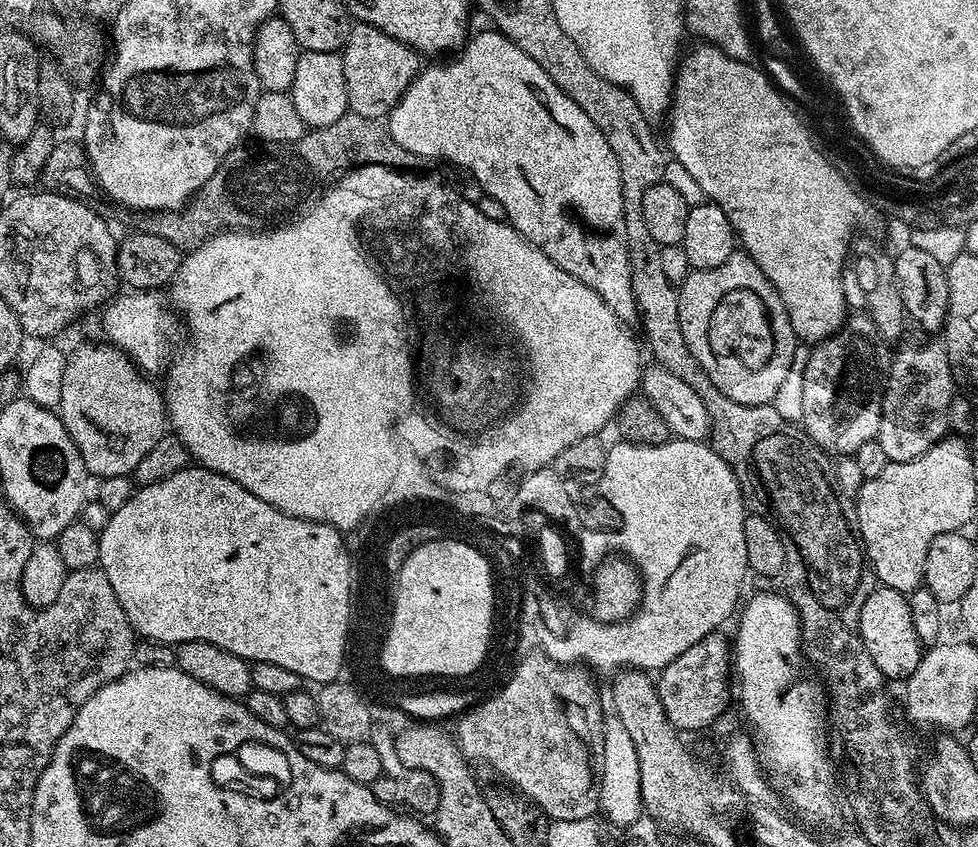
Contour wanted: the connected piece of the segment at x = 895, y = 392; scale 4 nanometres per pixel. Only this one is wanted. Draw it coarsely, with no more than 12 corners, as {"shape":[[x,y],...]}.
{"shape":[[943,343],[895,349],[874,437],[910,462],[949,435]]}

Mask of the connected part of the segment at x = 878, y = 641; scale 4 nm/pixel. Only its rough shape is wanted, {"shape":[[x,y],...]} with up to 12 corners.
{"shape":[[876,586],[862,642],[885,681],[907,681],[922,655],[905,593]]}

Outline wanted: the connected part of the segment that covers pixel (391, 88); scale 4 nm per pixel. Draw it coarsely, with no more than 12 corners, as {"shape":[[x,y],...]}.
{"shape":[[378,26],[342,49],[348,110],[383,121],[421,71]]}

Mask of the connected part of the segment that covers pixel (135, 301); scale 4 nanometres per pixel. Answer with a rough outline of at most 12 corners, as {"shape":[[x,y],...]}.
{"shape":[[156,290],[103,305],[103,339],[145,374],[163,373],[168,308]]}

